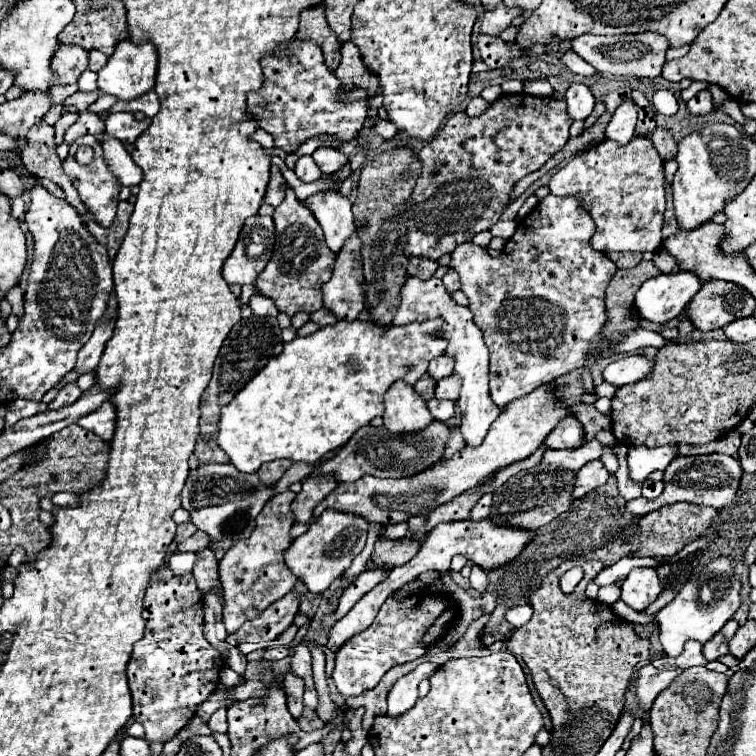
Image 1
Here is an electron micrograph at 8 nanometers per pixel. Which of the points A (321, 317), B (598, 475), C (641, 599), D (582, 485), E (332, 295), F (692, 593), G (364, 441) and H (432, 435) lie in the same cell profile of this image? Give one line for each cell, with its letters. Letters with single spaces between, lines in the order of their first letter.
A
B D
C
E
F
G H

